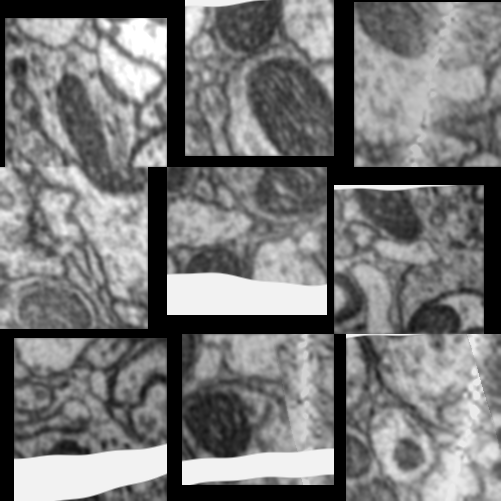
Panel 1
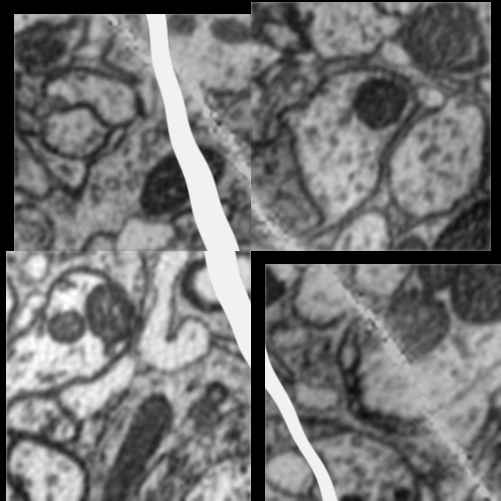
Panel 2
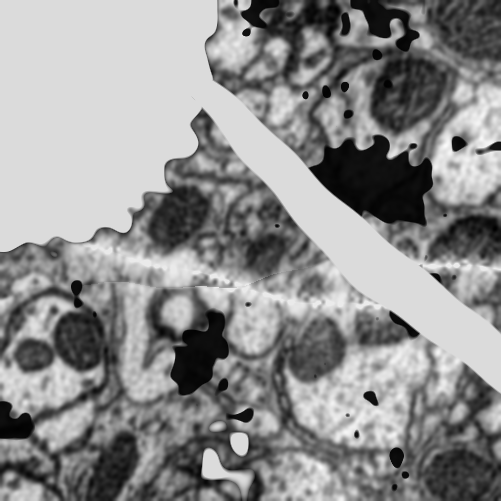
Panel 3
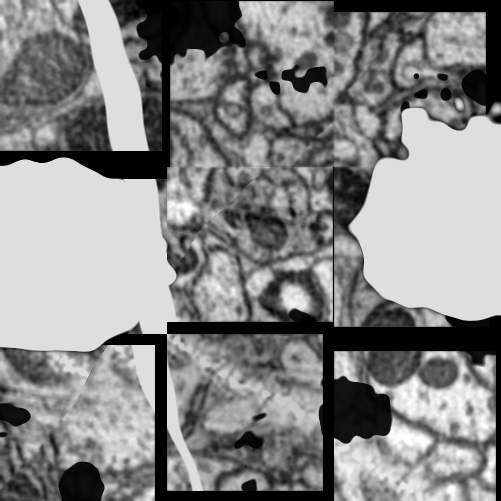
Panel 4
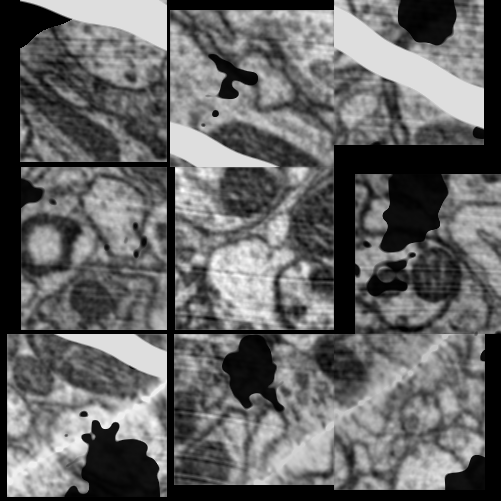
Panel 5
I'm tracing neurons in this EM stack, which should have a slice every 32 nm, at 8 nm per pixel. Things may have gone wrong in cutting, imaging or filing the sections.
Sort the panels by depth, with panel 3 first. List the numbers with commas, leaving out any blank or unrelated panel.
3, 4, 1, 5, 2

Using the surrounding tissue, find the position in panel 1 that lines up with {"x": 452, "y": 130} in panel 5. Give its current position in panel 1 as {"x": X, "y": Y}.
{"x": 383, "y": 38}

